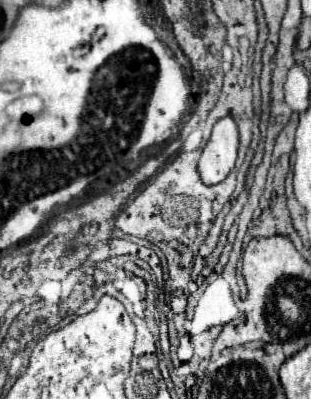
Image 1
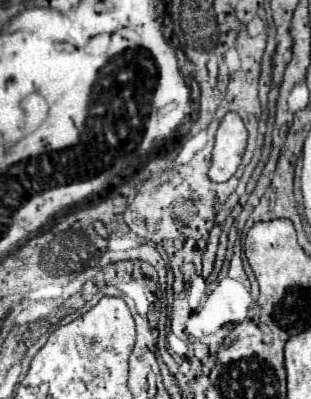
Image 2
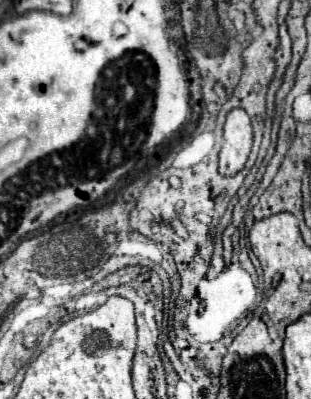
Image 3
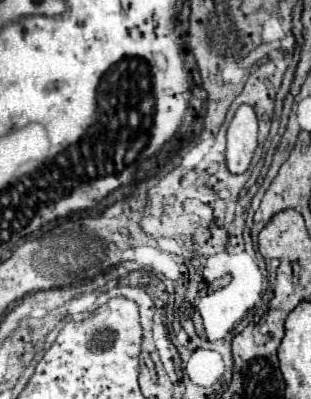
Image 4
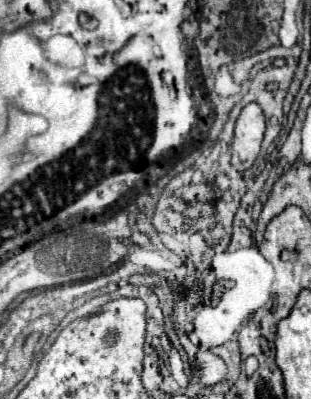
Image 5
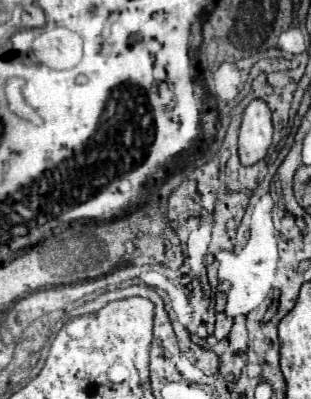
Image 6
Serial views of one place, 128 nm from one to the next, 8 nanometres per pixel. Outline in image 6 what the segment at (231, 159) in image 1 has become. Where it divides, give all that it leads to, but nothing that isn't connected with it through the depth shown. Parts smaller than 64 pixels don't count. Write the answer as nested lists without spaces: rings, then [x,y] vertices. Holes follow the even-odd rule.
[[[252,100],[242,116],[240,138],[238,138],[238,156],[242,166],[256,164],[266,156],[266,150],[272,140],[272,120],[266,102]]]

